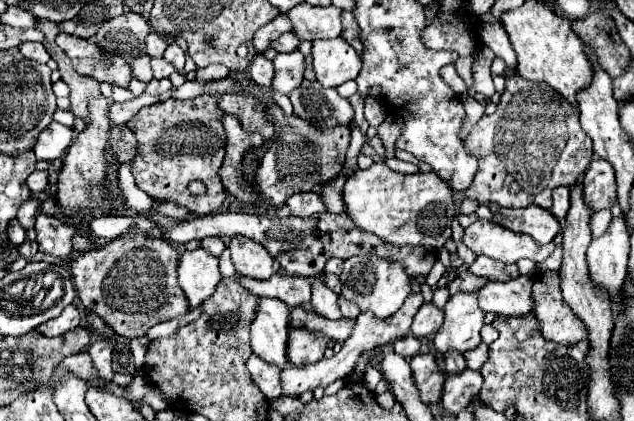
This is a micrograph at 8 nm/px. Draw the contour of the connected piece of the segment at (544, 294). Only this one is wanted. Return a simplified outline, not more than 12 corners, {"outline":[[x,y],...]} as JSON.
{"outline":[[556,270],[534,274],[532,300],[546,340],[574,344],[586,328],[558,292]]}

